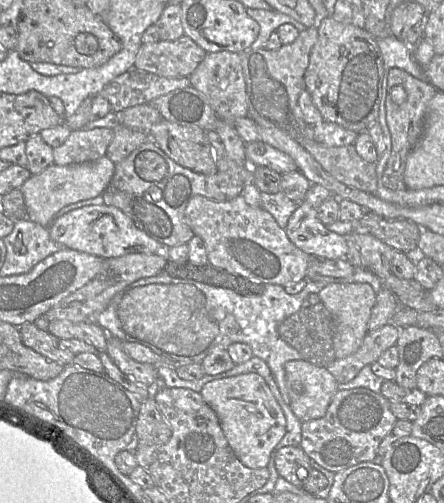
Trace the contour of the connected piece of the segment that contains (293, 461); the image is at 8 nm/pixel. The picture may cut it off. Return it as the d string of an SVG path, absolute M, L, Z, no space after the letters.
M300 446L280 448L275 455L278 475L296 487L302 487L312 471L310 458Z

